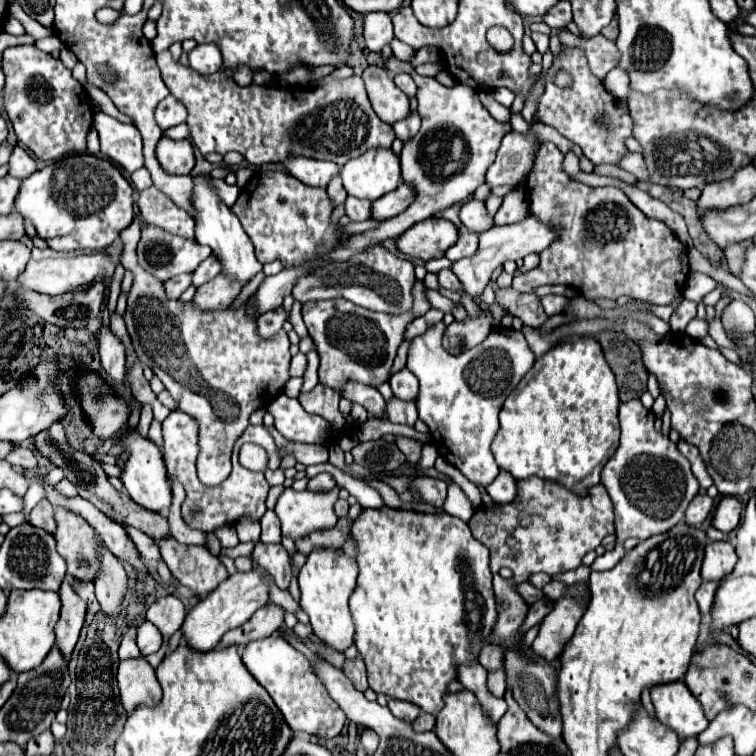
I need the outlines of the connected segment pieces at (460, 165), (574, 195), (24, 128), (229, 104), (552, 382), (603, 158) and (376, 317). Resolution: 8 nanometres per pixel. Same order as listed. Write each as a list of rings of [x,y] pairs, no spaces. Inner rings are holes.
[[[411,74],[419,94],[419,116],[421,130],[419,134],[403,146],[401,152],[401,174],[403,180],[413,184],[417,190],[415,202],[401,214],[383,220],[375,230],[367,230],[363,234],[353,236],[341,250],[329,254],[333,260],[347,260],[353,254],[365,250],[369,244],[381,244],[387,238],[399,238],[409,226],[431,218],[433,214],[469,200],[477,186],[485,182],[485,172],[493,164],[499,144],[507,132],[511,132],[511,124],[497,122],[487,108],[479,102],[477,92],[465,84],[455,84],[447,88],[439,84],[435,78]]]
[[[543,142],[537,152],[535,166],[527,176],[530,213],[542,222],[555,226],[559,230],[559,240],[539,254],[541,262],[537,268],[515,276],[512,287],[519,292],[531,292],[543,284],[567,284],[589,298],[605,296],[615,300],[619,296],[629,296],[637,300],[647,300],[651,304],[673,304],[675,300],[679,300],[689,266],[685,246],[673,234],[673,230],[659,220],[647,218],[639,208],[631,204],[631,200],[619,186],[593,188],[571,178],[563,170],[563,160],[565,154],[553,142]]]
[[[13,46],[3,52],[3,72],[5,72],[5,88],[3,88],[3,108],[15,128],[19,142],[23,142],[37,160],[61,160],[73,154],[87,152],[87,132],[93,126],[93,102],[85,88],[71,76],[59,58],[41,52],[37,46]]]
[[[169,50],[157,54],[157,64],[169,92],[187,108],[191,140],[203,156],[235,150],[255,166],[281,162],[289,156],[331,160],[343,166],[371,148],[391,148],[395,140],[393,128],[373,114],[360,76],[345,80],[325,76],[325,86],[315,90],[283,90],[255,84],[243,88],[233,78],[227,78],[223,70],[211,76],[195,74],[189,66],[175,62]]]
[[[577,338],[551,348],[543,358],[535,362],[529,374],[519,382],[513,394],[505,400],[499,412],[499,432],[491,444],[491,452],[501,470],[509,472],[515,480],[539,476],[543,480],[557,482],[571,492],[585,496],[589,486],[601,482],[601,470],[615,454],[619,444],[619,420],[617,420],[619,396],[615,376],[607,366],[601,346],[595,338]]]
[[[565,48],[565,50],[567,50],[567,56],[555,60],[549,74],[547,74],[545,94],[539,102],[539,108],[537,108],[535,116],[539,116],[539,120],[543,124],[549,124],[555,130],[559,130],[567,140],[581,146],[583,154],[595,166],[597,164],[617,164],[619,158],[627,152],[625,140],[631,136],[629,110],[621,108],[619,100],[613,98],[605,90],[603,82],[589,72],[587,60],[583,58],[583,54],[577,48]],[[561,70],[571,74],[571,78],[573,78],[571,86],[559,88],[555,84],[555,74],[561,72]]]
[[[417,280],[413,286],[413,308],[403,314],[379,314],[363,310],[361,306],[355,306],[353,302],[347,302],[343,298],[303,304],[303,322],[321,358],[319,382],[337,392],[343,392],[343,386],[347,382],[359,382],[379,388],[391,376],[395,352],[403,342],[405,328],[417,316],[423,316],[429,308],[431,304],[427,300],[427,288],[421,280]]]

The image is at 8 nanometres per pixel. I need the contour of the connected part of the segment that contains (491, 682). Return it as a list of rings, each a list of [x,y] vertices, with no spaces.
[[[503,670],[489,672],[489,678],[487,678],[487,688],[489,688],[489,692],[491,692],[493,696],[503,698],[505,688],[507,688],[507,684],[505,684],[505,672],[503,672]]]

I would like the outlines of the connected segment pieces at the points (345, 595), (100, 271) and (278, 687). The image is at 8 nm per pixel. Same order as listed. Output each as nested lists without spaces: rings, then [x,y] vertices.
[[[313,550],[299,572],[301,608],[309,614],[315,636],[337,652],[345,652],[353,644],[353,622],[349,614],[349,596],[355,590],[357,566],[351,558],[343,558],[339,550]]]
[[[115,242],[107,248],[105,254],[89,254],[89,256],[75,256],[75,258],[55,258],[55,260],[29,260],[27,268],[23,274],[19,274],[17,282],[19,286],[47,294],[47,296],[59,296],[65,292],[75,292],[87,284],[95,282],[105,282],[105,278],[111,278],[117,264],[121,262],[123,254],[123,242]]]
[[[269,636],[255,640],[243,648],[243,664],[257,678],[257,682],[269,692],[277,708],[283,712],[287,724],[293,730],[303,730],[319,738],[335,738],[341,734],[347,716],[339,710],[339,704],[327,694],[323,684],[311,674],[309,660],[297,652],[285,638]]]

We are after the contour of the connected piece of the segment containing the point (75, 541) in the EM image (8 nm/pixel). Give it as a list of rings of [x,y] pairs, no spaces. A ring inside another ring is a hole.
[[[69,510],[55,512],[55,540],[59,554],[67,560],[67,572],[77,580],[93,580],[95,562],[95,532],[91,526]]]

